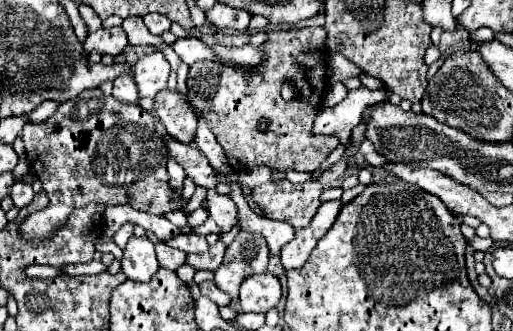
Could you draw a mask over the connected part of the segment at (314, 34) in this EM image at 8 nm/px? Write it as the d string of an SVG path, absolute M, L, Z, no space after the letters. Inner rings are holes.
M305 27L293 31L269 31L267 35L269 41L263 45L267 61L257 67L257 73L249 81L237 69L213 61L197 61L189 67L187 99L213 131L233 169L243 165L267 165L275 171L315 171L339 145L337 137L311 133L321 95L327 87L325 29ZM309 45L319 47L319 51L311 53L307 49ZM283 83L291 83L297 89L293 101L281 97Z

